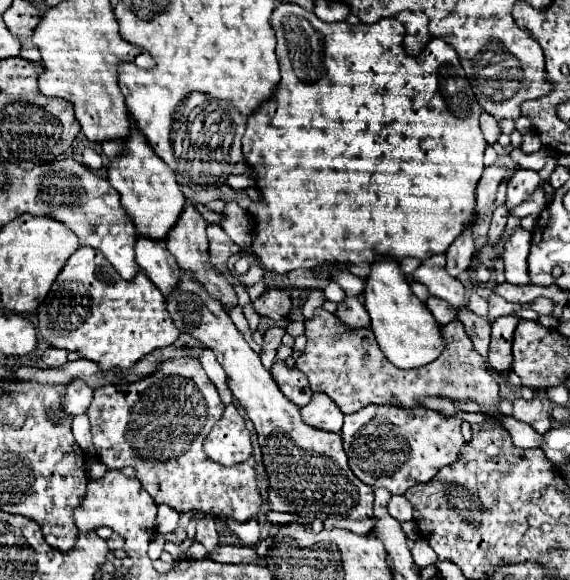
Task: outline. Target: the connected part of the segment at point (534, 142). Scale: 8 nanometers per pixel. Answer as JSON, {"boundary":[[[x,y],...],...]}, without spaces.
{"boundary":[[[527,133],[523,138],[525,138],[525,141],[521,145],[522,152],[531,154],[541,149],[542,144],[536,133]]]}

